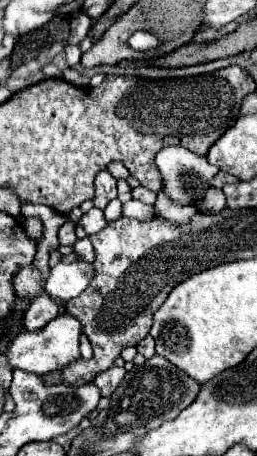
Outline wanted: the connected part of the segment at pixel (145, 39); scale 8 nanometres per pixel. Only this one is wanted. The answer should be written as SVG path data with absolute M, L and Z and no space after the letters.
M135 32L129 38L129 46L133 50L151 50L159 46L159 38L155 38L151 32Z

